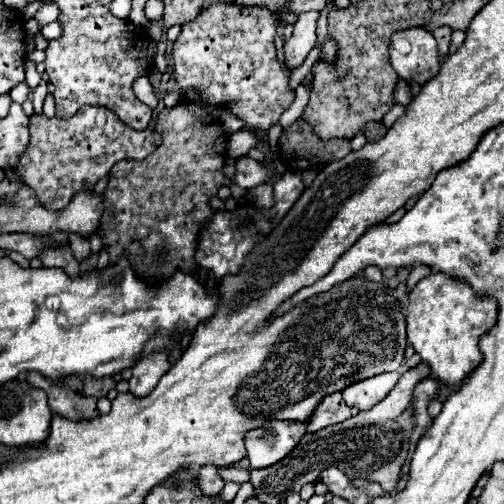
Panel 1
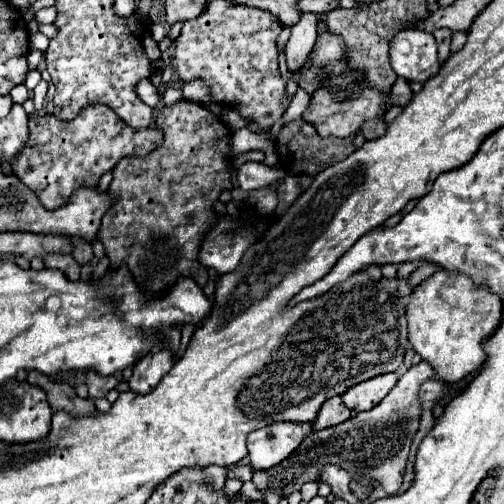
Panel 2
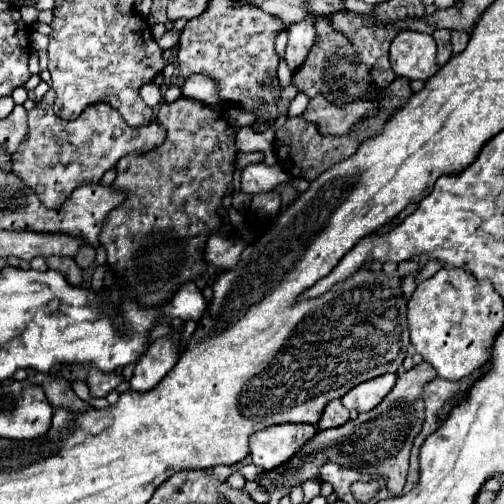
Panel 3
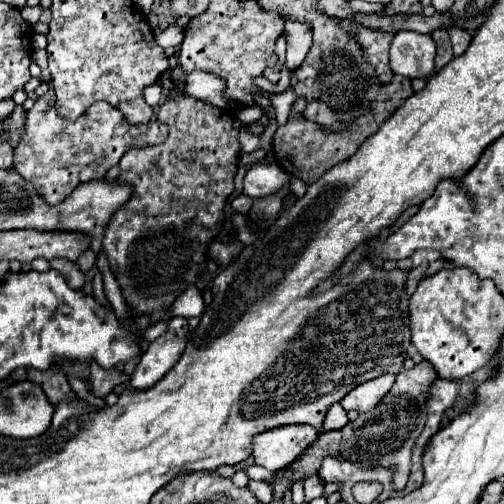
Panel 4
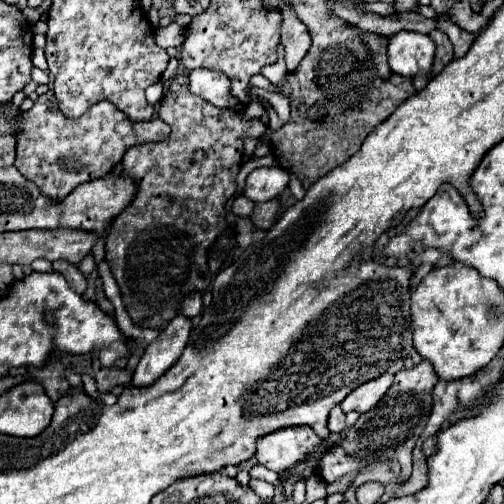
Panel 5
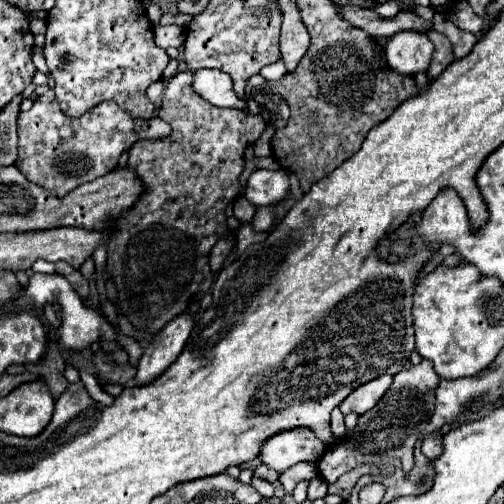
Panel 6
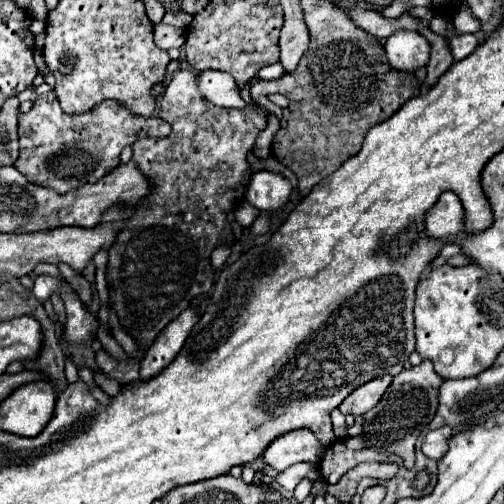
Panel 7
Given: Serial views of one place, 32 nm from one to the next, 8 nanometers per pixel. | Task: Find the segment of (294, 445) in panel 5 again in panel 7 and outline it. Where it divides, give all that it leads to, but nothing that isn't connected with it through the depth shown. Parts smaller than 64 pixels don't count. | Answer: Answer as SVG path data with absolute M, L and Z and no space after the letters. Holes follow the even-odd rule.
M292 430L280 438L276 438L262 454L262 460L276 468L278 472L286 470L298 462L320 462L326 452L316 436L310 430Z

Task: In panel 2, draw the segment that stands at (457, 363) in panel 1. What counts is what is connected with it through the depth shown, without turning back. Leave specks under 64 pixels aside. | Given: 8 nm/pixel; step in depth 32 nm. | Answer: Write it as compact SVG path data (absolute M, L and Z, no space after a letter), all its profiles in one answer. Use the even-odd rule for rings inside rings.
M438 270L434 276L418 284L410 296L406 308L408 338L422 360L432 364L436 376L454 384L482 368L486 358L482 342L500 326L500 316L500 296L496 296L488 286L476 286L472 278L462 272Z

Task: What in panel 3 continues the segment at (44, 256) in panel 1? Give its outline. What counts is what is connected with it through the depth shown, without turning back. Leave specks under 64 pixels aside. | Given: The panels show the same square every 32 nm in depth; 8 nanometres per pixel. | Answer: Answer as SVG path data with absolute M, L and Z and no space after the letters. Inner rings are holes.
M52 256L52 258L48 258L46 262L48 262L48 268L54 268L54 270L62 272L64 278L66 278L70 284L76 284L76 286L82 284L82 270L78 268L78 264L76 264L72 258Z

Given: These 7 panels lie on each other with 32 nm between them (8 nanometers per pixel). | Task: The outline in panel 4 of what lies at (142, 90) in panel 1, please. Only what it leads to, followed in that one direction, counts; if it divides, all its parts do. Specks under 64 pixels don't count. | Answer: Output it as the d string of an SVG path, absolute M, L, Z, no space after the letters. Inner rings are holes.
M160 84L148 86L148 88L144 90L144 98L146 98L146 102L148 102L150 106L156 106L156 104L160 102L160 98L162 98L162 86L160 86Z

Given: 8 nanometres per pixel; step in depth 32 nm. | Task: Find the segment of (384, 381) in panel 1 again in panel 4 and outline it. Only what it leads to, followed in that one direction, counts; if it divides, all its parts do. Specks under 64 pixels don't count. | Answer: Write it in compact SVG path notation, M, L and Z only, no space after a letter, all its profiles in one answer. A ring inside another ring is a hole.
M392 374L378 376L376 380L370 380L368 384L360 384L360 388L354 388L348 396L344 396L344 400L340 404L346 412L350 412L350 410L368 412L384 398L384 394L392 388L392 384L394 384Z

